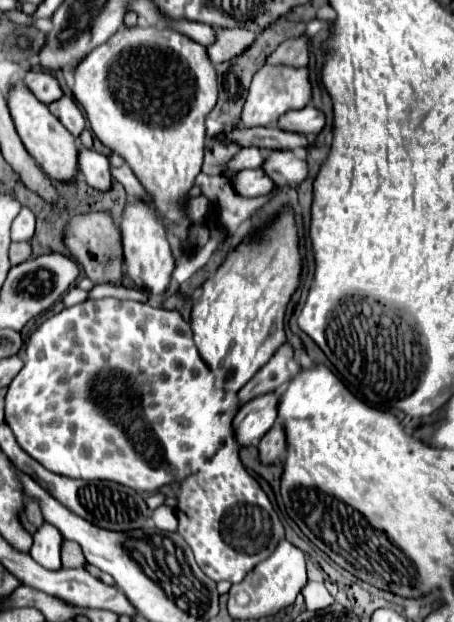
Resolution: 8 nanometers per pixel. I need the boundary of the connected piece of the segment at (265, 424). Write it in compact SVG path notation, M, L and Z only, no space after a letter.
M277 392L265 394L263 398L255 398L255 402L247 402L247 406L243 406L237 412L233 426L235 426L235 438L241 448L247 448L253 442L261 440L275 424L277 418L275 398L279 398Z

